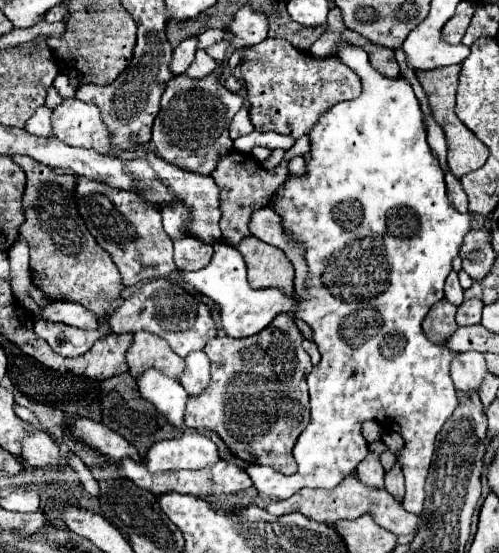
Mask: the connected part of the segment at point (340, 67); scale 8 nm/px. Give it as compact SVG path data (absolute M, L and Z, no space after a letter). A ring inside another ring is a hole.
M264 39L248 47L242 59L242 79L246 85L246 101L250 105L250 121L256 131L274 131L300 139L306 135L320 115L340 101L360 95L358 75L338 57L314 59L306 51L294 49L284 39Z

